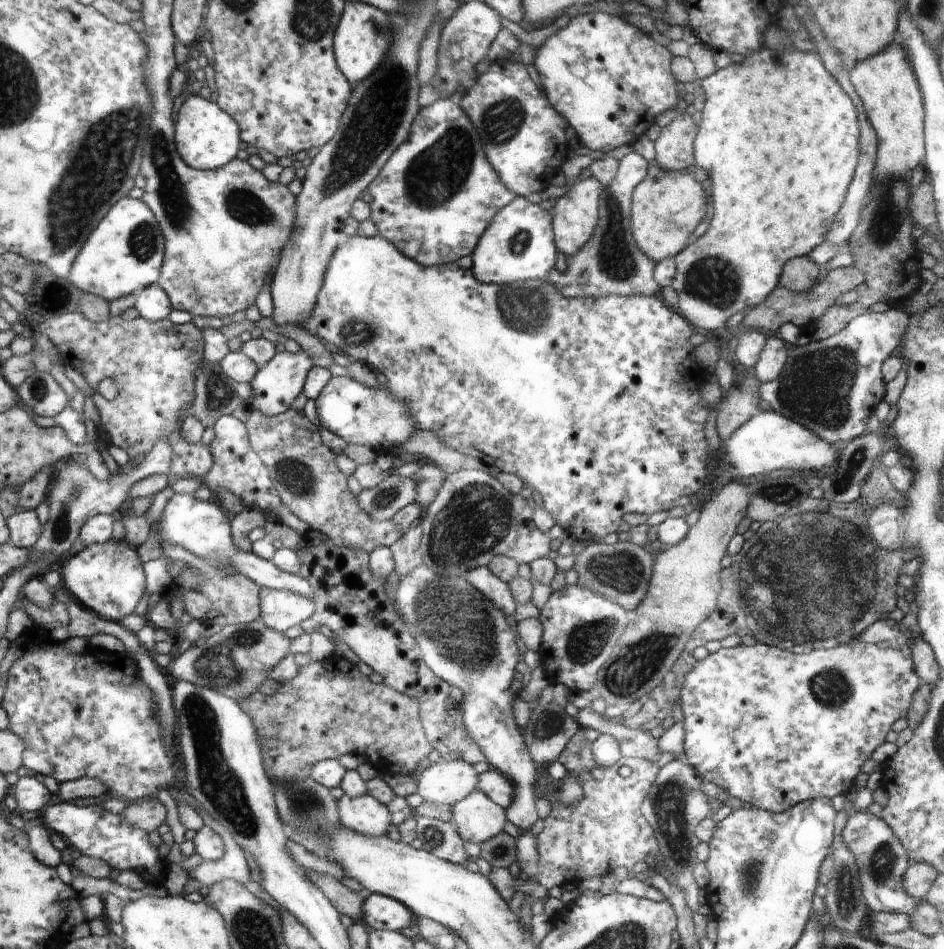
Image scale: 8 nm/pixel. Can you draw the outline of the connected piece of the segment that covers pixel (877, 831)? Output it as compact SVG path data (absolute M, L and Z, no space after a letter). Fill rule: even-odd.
M850 805L846 808L848 822L841 835L846 848L852 852L860 880L860 891L864 903L874 912L890 912L912 916L918 908L920 900L912 898L912 894L904 888L904 874L909 868L909 857L906 848L900 844L898 836L890 829L890 826L866 810L858 810L856 806Z

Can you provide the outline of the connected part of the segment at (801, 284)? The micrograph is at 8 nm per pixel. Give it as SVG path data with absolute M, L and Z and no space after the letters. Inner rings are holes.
M807 256L792 258L784 264L779 286L792 292L810 291L821 280L823 272L823 269Z

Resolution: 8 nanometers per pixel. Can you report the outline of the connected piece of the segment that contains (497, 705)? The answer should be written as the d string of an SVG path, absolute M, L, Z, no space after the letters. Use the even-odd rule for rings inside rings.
M418 566L414 572L402 576L395 592L396 606L404 616L401 626L406 626L414 642L420 642L418 646L424 648L424 660L428 660L432 672L436 672L436 676L440 674L442 680L448 680L450 686L458 686L464 692L458 702L463 712L464 728L468 729L470 736L479 744L490 767L504 774L514 785L514 800L505 810L508 821L522 830L528 830L539 820L535 804L538 798L534 786L538 767L524 742L522 729L516 724L513 712L518 694L512 690L511 683L514 674L522 669L524 661L524 653L519 650L515 629L508 624L504 612L495 608L478 588L472 588L468 580L448 580L448 576L440 576L426 566Z

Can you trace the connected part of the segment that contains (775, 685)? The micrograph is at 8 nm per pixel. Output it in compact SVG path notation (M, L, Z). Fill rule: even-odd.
M886 616L879 618L859 636L852 638L850 644L836 646L832 650L812 650L808 654L792 654L792 652L786 652L774 646L757 643L755 646L740 644L735 648L710 652L709 656L697 661L696 666L686 674L686 680L679 695L684 711L683 746L688 763L697 771L703 782L726 790L730 796L742 800L746 806L768 810L772 813L784 812L805 801L824 798L832 800L840 794L852 795L855 791L855 778L861 772L860 768L885 742L886 735L892 729L892 724L906 717L916 688L924 682L915 672L910 654L910 646L914 642L916 633L919 633L917 628L912 628L912 631L906 630L903 625Z

